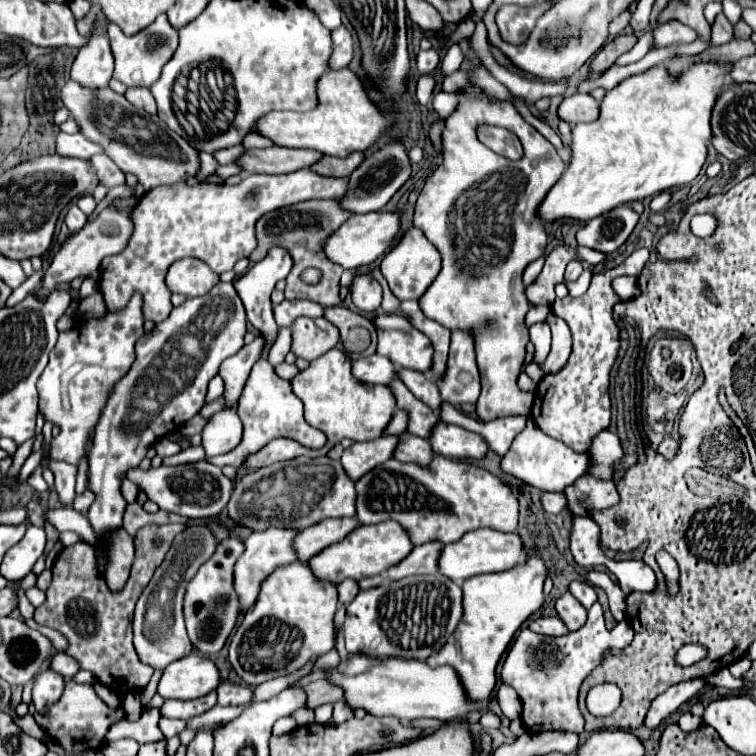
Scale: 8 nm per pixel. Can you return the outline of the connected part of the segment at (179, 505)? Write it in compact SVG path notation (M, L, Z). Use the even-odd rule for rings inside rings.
M207 459L177 465L177 467L151 467L151 469L133 469L129 471L129 479L147 495L149 501L157 503L159 509L169 513L179 513L191 519L209 519L219 515L229 503L233 483L223 475L217 465L211 465Z

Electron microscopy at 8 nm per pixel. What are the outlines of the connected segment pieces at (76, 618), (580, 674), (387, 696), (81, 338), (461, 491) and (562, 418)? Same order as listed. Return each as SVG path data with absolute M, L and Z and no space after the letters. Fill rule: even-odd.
M145 525L135 535L135 561L127 585L121 591L111 591L107 581L97 569L97 555L92 545L79 542L63 548L52 568L52 580L46 590L46 601L34 611L37 625L51 627L67 637L67 655L79 663L79 669L91 671L97 681L125 695L129 691L141 691L151 675L153 667L143 665L133 647L133 611L139 595L147 587L155 569L163 563L171 541L177 533L185 531L185 525ZM155 539L161 539L161 547L155 547Z
M593 603L591 609L589 609L589 619L587 623L575 631L575 633L569 633L565 637L541 637L529 629L521 629L517 633L517 639L513 641L511 649L509 649L509 655L505 659L505 665L503 665L503 683L511 685L521 701L523 701L523 723L527 727L535 727L535 725L545 725L541 729L545 731L583 731L583 715L577 707L577 695L579 695L579 687L583 683L583 679L603 661L603 653L607 649L625 649L629 643L633 641L633 629L629 627L629 623L619 623L615 625L613 631L607 631L605 627L605 621L603 621L603 609L601 609L601 603Z
M349 657L349 661L339 663L335 669L327 671L327 679L343 687L345 697L353 709L363 707L367 713L377 717L393 715L403 721L415 721L423 717L435 717L441 721L451 721L455 717L465 717L473 711L487 711L485 701L471 699L451 665L429 667L425 661L405 661L405 659L373 659L373 657Z
M133 293L125 309L115 313L107 311L101 319L81 319L73 331L59 333L57 345L37 383L43 419L61 429L51 441L49 459L67 461L75 467L79 465L109 393L135 361L135 341L145 333L143 323L143 297L141 293ZM63 403L69 403L69 409L65 409Z
M441 455L435 457L429 469L393 459L357 481L357 519L361 523L393 519L409 529L415 545L433 541L433 537L441 537L445 543L455 543L467 531L481 527L515 531L517 517L517 499L503 481L481 467L451 461Z
M635 249L621 265L605 269L593 275L591 287L581 297L555 299L551 311L561 317L573 335L573 353L567 365L553 375L545 375L539 389L547 387L541 395L541 413L537 425L551 437L563 441L573 451L587 451L595 435L605 431L611 423L611 401L609 401L609 373L619 353L619 325L613 319L613 306L620 301L611 287L615 277L638 277L649 261L649 249Z

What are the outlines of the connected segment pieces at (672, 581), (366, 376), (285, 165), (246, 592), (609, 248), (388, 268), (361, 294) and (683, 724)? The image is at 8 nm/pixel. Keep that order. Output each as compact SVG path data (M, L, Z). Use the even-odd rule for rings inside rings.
M660 550L656 554L656 561L665 575L665 581L667 581L667 589L669 593L677 593L679 591L679 567L677 567L677 561L664 550Z
M373 355L373 357L363 357L353 361L353 375L363 381L363 383L371 383L371 385L389 385L393 383L397 377L397 367L381 357L381 355Z
M269 147L269 149L249 149L239 159L239 165L247 173L293 173L311 167L321 159L323 153L313 149L289 149L289 147Z
M265 529L265 531L253 531L249 535L249 539L245 541L245 553L239 557L237 565L235 565L235 589L237 595L241 597L241 611L247 611L261 589L261 583L281 565L289 565L293 561L297 561L297 553L293 547L293 541L297 537L297 529Z
M619 205L617 209L611 209L609 213L587 221L587 225L579 229L577 241L579 245L603 253L613 253L627 241L637 221L639 215L629 205Z
M411 227L405 237L399 241L399 245L395 249L391 249L383 261L381 261L381 273L383 277L387 279L393 295L399 299L399 301L407 301L407 299L419 299L427 287L435 281L437 273L439 273L439 267L441 267L441 257L437 253L437 249L427 241L427 237Z
M357 275L351 285L353 303L359 311L375 313L381 307L381 285L369 275Z
M686 712L679 719L678 725L682 731L689 733L691 731L696 730L696 720L700 720L699 721L699 726L700 726L702 723L702 718L693 715L691 712Z

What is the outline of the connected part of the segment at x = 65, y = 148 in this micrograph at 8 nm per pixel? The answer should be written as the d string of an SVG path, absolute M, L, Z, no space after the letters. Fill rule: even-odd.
M59 133L59 137L57 137L57 153L63 155L63 157L91 159L95 153L103 153L103 147L99 143L89 141L81 133L77 133L77 135Z

